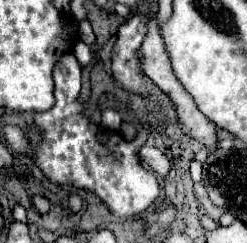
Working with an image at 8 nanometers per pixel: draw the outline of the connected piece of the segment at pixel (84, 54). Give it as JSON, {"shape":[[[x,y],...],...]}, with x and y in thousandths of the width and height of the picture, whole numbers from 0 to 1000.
{"shape":[[[312,173],[312,181],[304,181],[304,198],[296,198],[296,214],[304,214],[312,247],[320,247],[336,272],[368,263],[368,247],[377,247],[377,222],[368,222],[368,198],[360,198],[352,181],[336,181],[336,173]]]}

